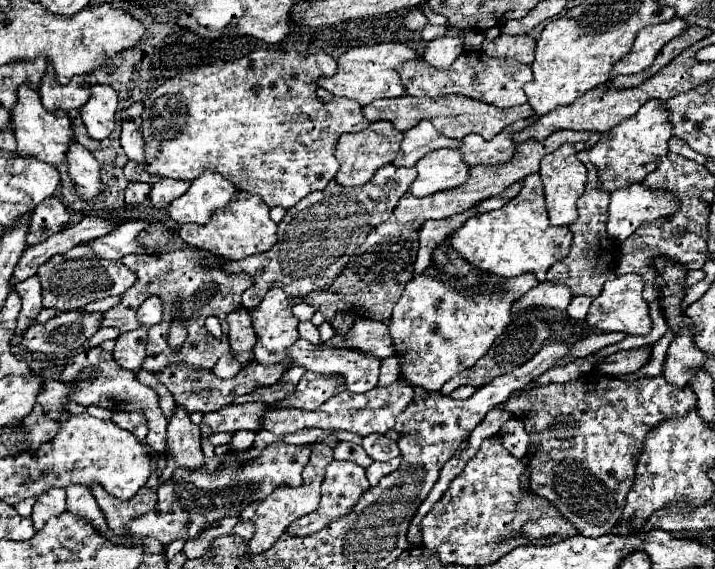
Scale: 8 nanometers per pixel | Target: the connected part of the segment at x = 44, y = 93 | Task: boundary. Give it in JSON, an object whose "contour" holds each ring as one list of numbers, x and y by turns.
{"contour":[[47,70,41,78,41,86,39,86,39,96,41,102,47,110,75,110,81,108,87,98,89,98,89,80,87,76,73,76,69,80,69,84,59,84,55,82,55,74,51,70]]}

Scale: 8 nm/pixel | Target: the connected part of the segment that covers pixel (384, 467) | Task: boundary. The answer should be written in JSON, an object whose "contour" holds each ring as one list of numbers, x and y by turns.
{"contour":[[397,456,397,458,393,458,393,460,389,460,389,462,373,462,373,464,365,470,369,484,377,484,383,476,395,472,395,470,399,468,401,460,403,460,403,456]]}

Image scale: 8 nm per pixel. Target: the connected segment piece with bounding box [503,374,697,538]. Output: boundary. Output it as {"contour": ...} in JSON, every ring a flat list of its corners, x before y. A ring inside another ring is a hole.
{"contour":[[586,374,563,384,535,386,529,392,511,396,503,406,509,414,523,420,531,438,525,456,531,470,531,490,537,496,551,500,559,508,559,512,563,512,563,516,577,526,583,536,597,538,607,534,621,520,625,496,635,480,635,466,643,448,645,432,649,432,665,418,687,414,691,408,695,408,695,404,697,400,691,386,677,388,669,384,663,374,637,380,625,380,615,376,589,378]]}

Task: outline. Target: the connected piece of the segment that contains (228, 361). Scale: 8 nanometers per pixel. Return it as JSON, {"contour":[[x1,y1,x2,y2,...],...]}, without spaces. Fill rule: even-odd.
{"contour":[[225,354,217,360,217,364,213,368,213,374,221,380,227,380,227,378,233,378,239,370,241,370,241,364,231,354]]}

